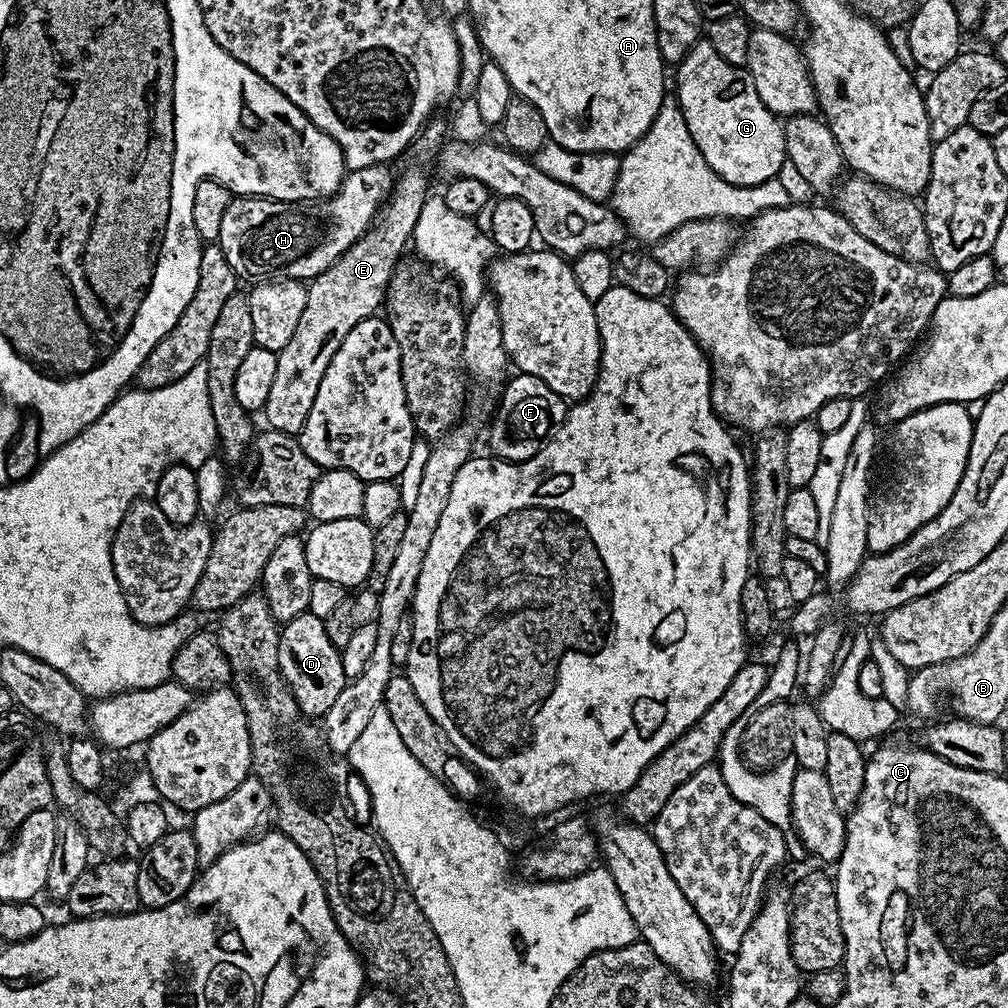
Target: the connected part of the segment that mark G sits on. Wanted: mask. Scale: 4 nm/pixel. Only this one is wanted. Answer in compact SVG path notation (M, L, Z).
M706 38L699 39L689 52L685 54L684 59L675 65L674 70L676 70L676 93L674 93L674 99L676 103L680 105L682 114L686 118L686 126L690 130L690 138L694 138L694 142L698 146L702 158L706 158L708 165L710 165L722 179L736 186L754 186L767 180L777 179L780 167L783 166L786 159L784 125L781 117L774 115L762 102L762 98L758 98L758 90L754 90L754 82L750 78L747 70L739 64L726 62L726 58L722 58L722 54L718 54L718 50L714 50L714 46L710 46L710 42Z

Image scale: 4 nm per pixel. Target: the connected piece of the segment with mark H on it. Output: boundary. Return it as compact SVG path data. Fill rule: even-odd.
M375 164L369 168L363 168L357 172L349 171L345 175L344 180L340 183L340 191L319 201L318 208L320 208L320 220L308 220L308 216L304 212L299 212L299 207L293 206L291 203L282 200L270 200L263 196L240 196L234 198L230 202L230 206L226 206L226 214L222 214L222 230L220 231L220 239L218 241L220 249L224 251L226 262L230 262L230 266L241 277L244 276L260 276L256 278L283 278L286 280L299 280L301 282L311 282L316 279L318 274L322 274L328 267L336 261L351 244L362 238L364 231L372 225L373 220L376 219L385 199L386 194L391 192L394 183L393 173L388 173L389 169L382 164Z

